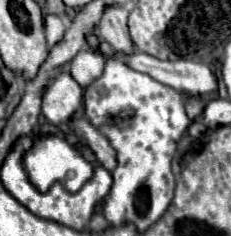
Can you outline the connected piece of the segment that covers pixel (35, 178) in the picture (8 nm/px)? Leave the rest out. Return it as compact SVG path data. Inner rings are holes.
M42 135L42 137L38 137L34 141L34 145L28 151L24 151L22 163L24 163L24 169L28 173L30 183L40 193L46 193L54 183L62 183L68 193L76 193L94 175L94 165L90 161L86 161L82 157L82 153L72 143L68 143L68 139L64 135Z

